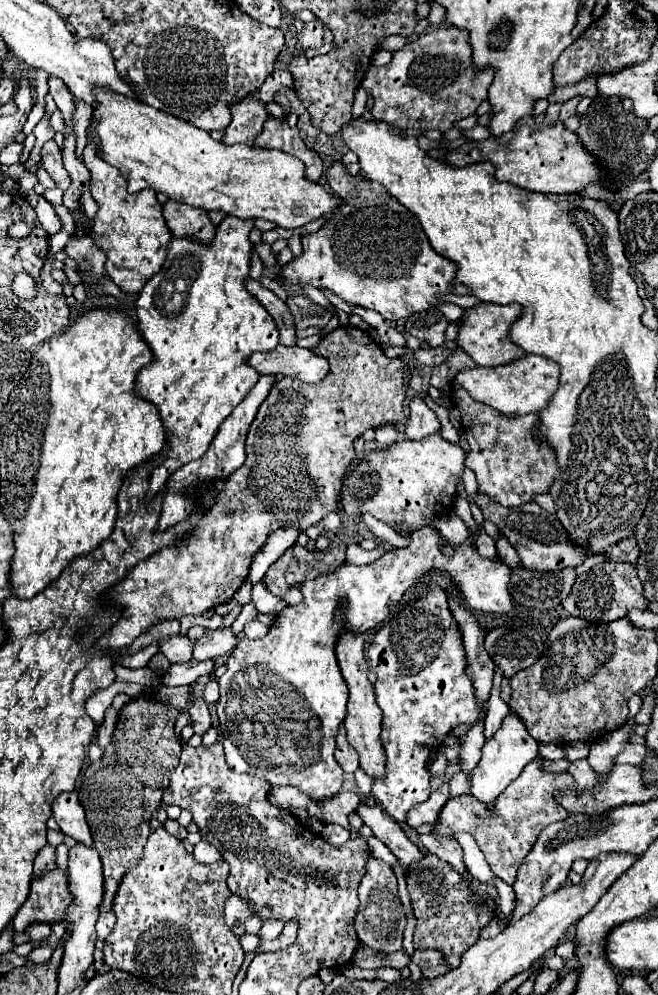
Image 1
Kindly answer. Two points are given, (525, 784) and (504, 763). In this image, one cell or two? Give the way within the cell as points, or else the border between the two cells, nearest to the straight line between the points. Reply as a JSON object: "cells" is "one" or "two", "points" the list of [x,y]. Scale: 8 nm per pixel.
{"cells":"two","points":[[471,793],[488,807],[493,807],[497,796],[502,794],[503,790],[521,775],[521,772],[531,763],[531,760],[538,756]]}

